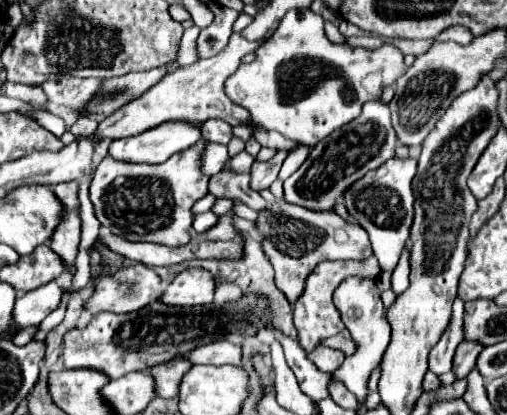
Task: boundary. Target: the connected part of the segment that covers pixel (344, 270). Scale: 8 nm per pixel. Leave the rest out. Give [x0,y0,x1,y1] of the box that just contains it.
[293,258,381,352]

